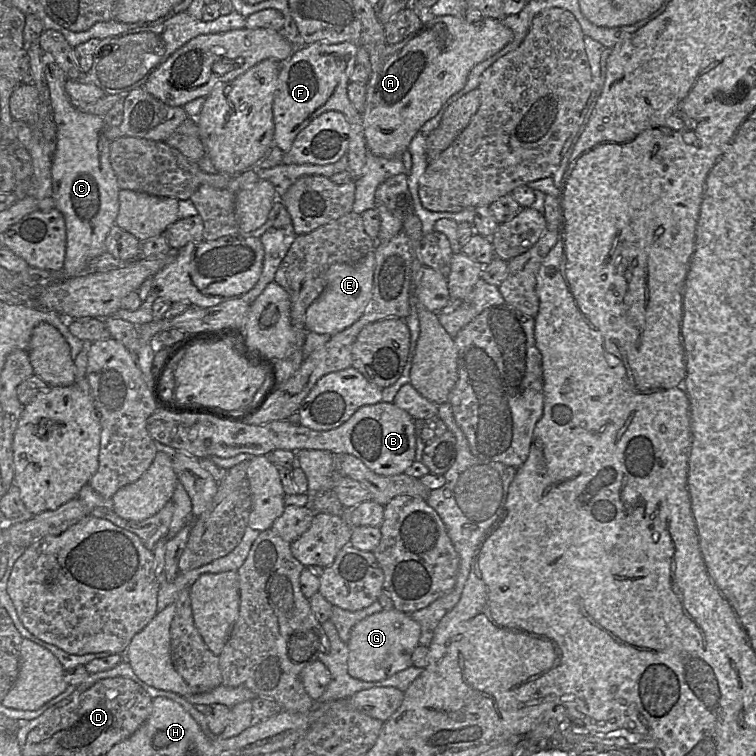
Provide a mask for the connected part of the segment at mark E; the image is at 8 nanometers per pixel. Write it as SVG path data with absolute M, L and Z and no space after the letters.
M370 251L352 265L345 263L331 265L325 274L326 286L323 292L306 310L306 329L333 336L355 323L364 314L372 298L374 268L374 251Z

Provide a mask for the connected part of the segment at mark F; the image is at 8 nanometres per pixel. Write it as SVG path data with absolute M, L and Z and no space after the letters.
M314 42L295 48L292 55L280 63L278 85L272 104L273 144L283 153L290 150L298 133L314 118L330 110L341 112L350 124L350 141L346 157L347 170L352 180L361 176L367 155L362 113L354 108L347 95L347 85L356 65L357 51L358 45L353 42Z

